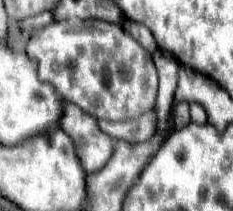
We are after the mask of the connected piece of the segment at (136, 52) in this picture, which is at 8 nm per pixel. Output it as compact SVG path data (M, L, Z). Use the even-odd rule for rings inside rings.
M71 18L67 22L53 22L41 30L35 30L25 52L39 64L39 80L55 86L65 102L79 104L87 114L103 120L133 120L155 106L159 74L153 56L123 30L123 26L99 20Z

